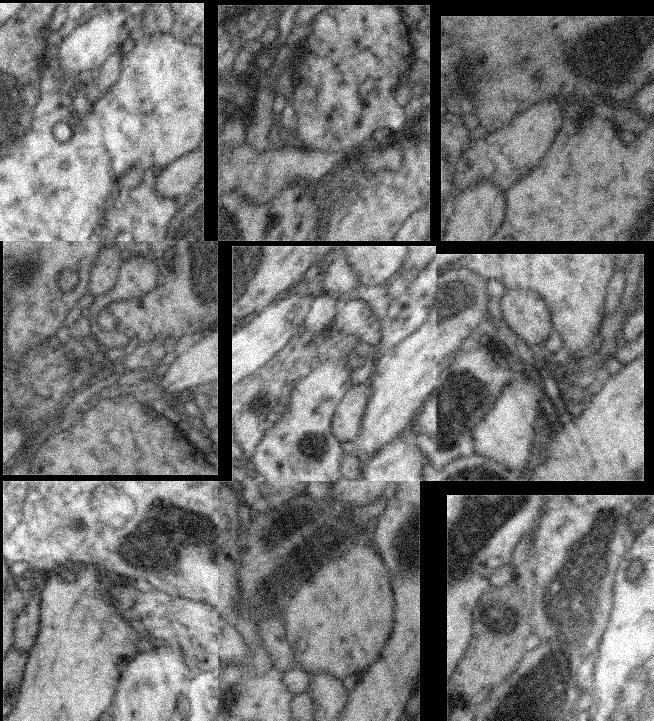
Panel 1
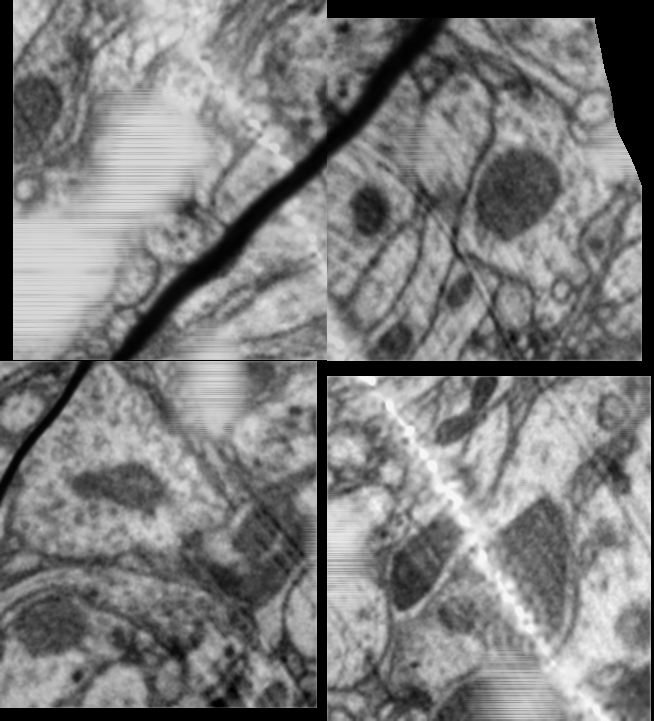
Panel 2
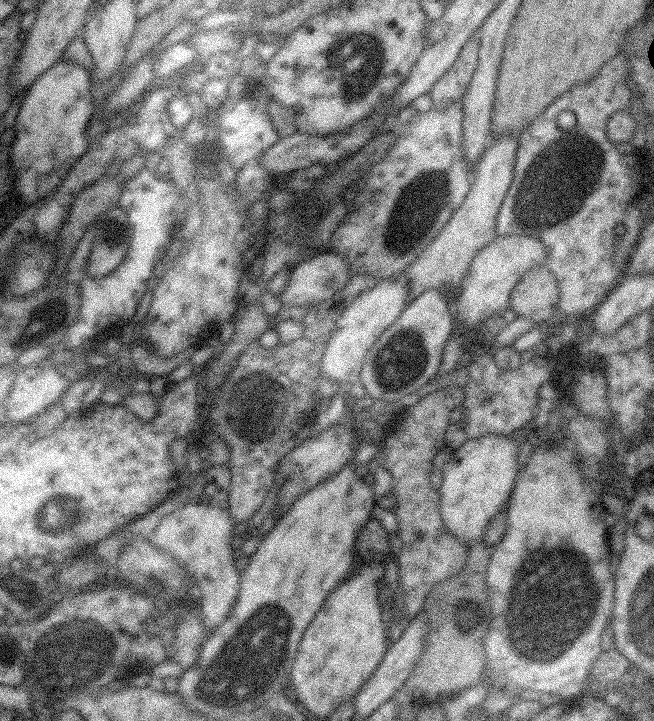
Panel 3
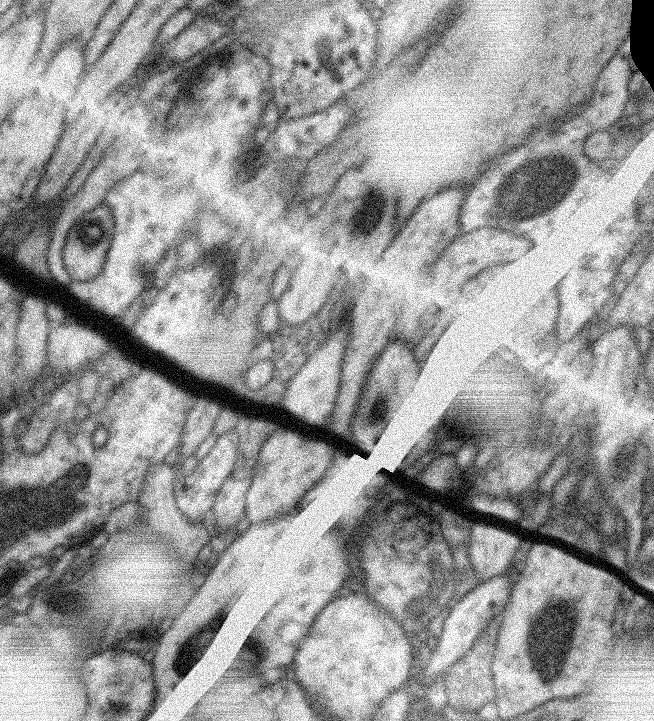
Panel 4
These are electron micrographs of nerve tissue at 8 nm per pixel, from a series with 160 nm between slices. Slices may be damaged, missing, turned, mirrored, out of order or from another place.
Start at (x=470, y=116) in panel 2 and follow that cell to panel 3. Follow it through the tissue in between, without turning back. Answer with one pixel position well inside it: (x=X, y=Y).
(x=442, y=266)

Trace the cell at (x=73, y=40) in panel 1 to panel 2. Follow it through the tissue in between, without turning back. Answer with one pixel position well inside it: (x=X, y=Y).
(x=129, y=58)

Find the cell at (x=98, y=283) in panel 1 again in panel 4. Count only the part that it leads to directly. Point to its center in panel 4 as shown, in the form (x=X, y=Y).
(x=86, y=245)

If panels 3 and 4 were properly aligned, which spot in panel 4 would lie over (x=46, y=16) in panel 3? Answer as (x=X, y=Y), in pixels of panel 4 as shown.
(x=8, y=29)

